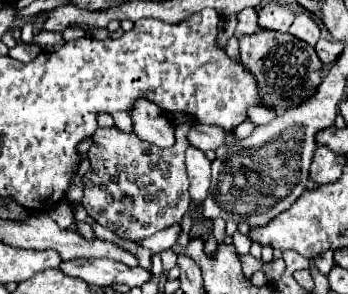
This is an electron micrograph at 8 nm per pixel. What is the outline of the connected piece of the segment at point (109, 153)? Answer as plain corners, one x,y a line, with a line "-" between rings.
190,123
176,125
176,143
170,149
146,145
136,133
124,133
118,127
94,131
88,149
90,171
84,173
82,205
86,213
108,227
116,235
140,241
174,223
180,223
190,209
188,175
184,167
184,151
190,147
186,133

